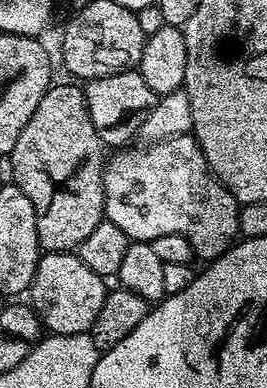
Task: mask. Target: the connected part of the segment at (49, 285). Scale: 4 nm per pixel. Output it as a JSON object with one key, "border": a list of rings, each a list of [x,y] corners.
{"border":[[[75,251],[44,252],[32,279],[30,306],[41,325],[53,336],[91,333],[94,318],[98,318],[98,310],[102,310],[102,302],[109,294],[104,284],[105,277],[94,274]]]}

